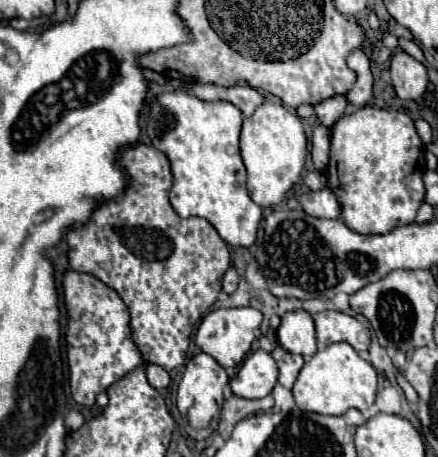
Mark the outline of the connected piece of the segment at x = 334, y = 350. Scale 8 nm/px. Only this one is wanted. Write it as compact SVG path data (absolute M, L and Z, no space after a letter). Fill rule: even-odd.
M333 343L319 349L305 361L295 385L293 397L301 411L321 415L343 415L347 409L365 411L373 405L377 395L377 371L371 363L363 361L349 343Z

